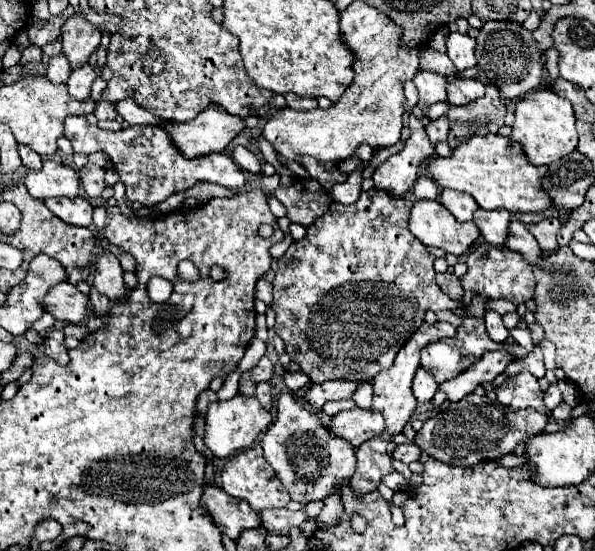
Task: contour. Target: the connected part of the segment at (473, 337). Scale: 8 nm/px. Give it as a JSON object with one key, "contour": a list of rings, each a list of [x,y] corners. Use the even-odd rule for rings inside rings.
{"contour":[[[483,296],[473,298],[473,302],[469,304],[469,316],[463,318],[463,324],[457,328],[457,334],[453,338],[441,338],[437,342],[431,342],[429,346],[425,346],[425,350],[421,350],[421,366],[433,374],[437,384],[455,378],[457,374],[467,370],[471,364],[475,364],[485,352],[513,344],[513,338],[507,338],[507,342],[503,342],[503,344],[497,344],[497,342],[489,340],[489,336],[485,332],[485,322],[483,322],[485,302],[487,300]]]}

